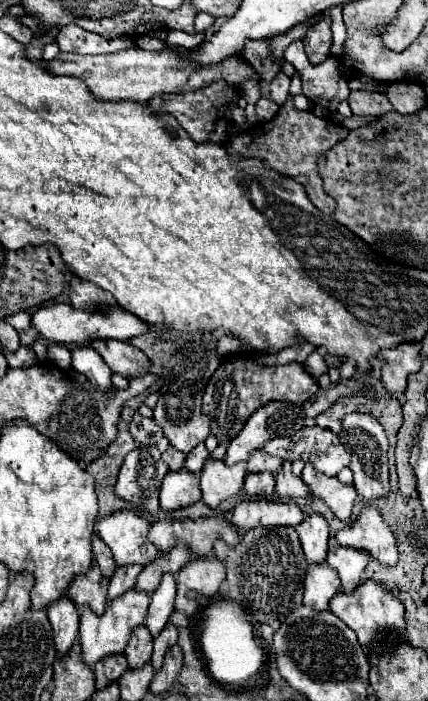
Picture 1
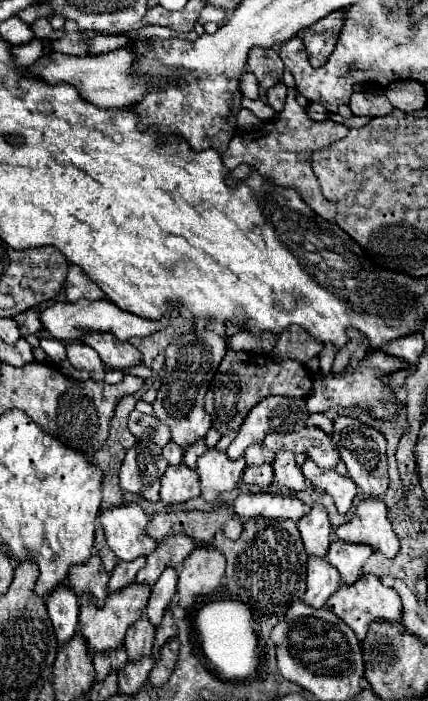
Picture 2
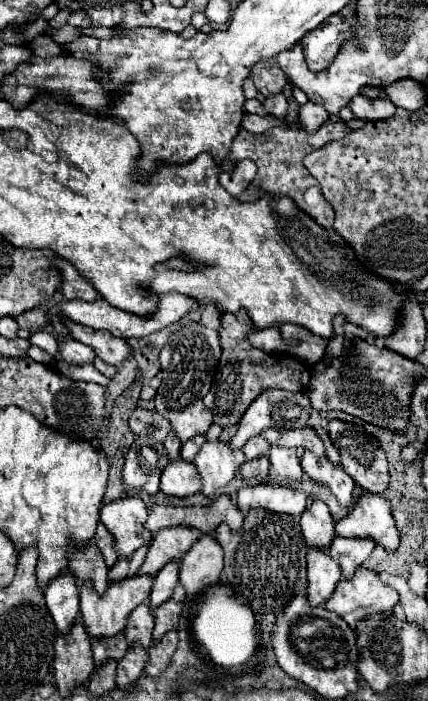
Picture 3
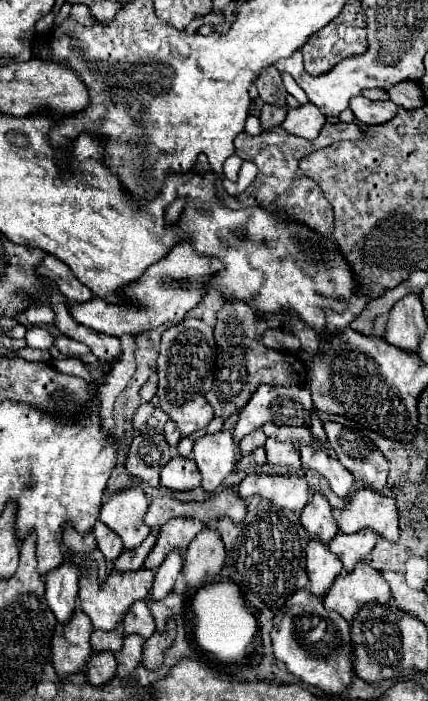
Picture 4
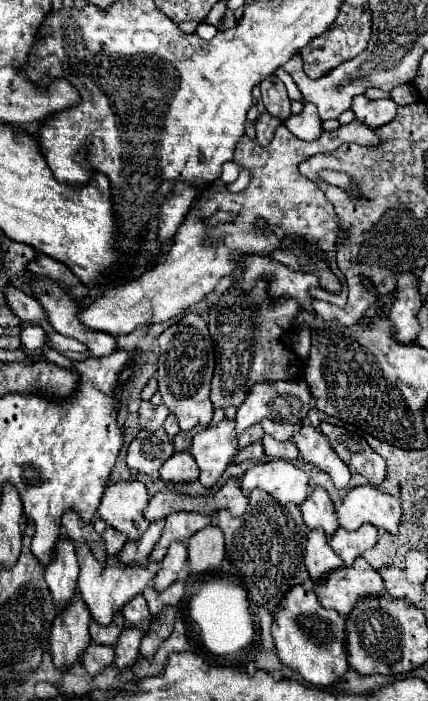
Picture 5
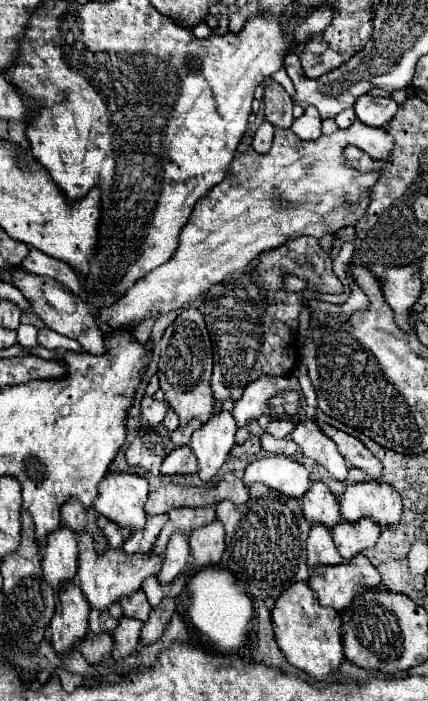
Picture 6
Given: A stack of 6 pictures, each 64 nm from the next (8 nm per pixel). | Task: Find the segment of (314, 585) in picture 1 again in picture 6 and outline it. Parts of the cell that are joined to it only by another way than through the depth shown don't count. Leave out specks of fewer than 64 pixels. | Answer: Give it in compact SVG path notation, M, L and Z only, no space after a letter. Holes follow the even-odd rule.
M314 524L310 530L310 536L306 540L306 550L308 550L308 566L332 566L344 562L338 550L334 548L330 530L324 528L322 524Z

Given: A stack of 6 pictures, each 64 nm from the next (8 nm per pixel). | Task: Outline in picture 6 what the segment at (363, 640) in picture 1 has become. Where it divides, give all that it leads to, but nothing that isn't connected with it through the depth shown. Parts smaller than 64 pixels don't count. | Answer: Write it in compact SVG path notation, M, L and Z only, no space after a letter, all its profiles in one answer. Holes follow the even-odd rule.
M358 554L350 562L338 566L314 568L308 584L322 606L342 612L360 592L378 590L380 574L368 558Z

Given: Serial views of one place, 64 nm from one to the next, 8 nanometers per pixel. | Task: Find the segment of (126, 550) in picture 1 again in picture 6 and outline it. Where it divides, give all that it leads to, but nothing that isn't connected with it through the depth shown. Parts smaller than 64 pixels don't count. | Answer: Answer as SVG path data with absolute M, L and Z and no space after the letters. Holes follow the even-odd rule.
M108 474L98 486L94 510L110 522L132 532L146 526L144 504L148 500L148 480L136 474Z

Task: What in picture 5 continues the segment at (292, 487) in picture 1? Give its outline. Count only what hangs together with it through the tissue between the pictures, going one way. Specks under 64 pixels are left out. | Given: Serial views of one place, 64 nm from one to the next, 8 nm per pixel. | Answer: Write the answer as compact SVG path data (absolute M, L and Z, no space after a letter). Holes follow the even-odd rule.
M264 436L262 446L270 460L288 460L292 464L298 460L298 448L294 442L278 442L272 436Z

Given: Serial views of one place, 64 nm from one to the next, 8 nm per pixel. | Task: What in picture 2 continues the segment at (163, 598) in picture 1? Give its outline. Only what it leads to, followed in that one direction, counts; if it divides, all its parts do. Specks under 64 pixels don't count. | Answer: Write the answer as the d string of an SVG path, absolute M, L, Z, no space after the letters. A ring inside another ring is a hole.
M166 568L152 588L152 596L150 596L150 602L146 608L146 618L150 620L152 626L158 626L162 622L162 616L166 614L168 606L172 604L172 598L176 594L176 578L178 578L176 570Z

